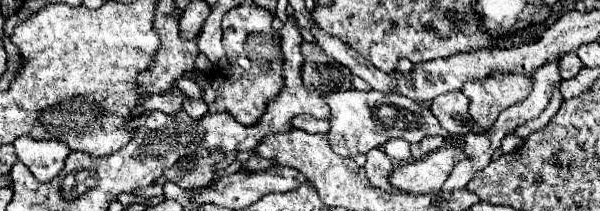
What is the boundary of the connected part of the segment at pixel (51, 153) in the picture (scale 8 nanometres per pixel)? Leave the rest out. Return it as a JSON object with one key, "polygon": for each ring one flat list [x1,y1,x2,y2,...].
{"polygon":[[20,137,16,143,18,159,30,169,30,173,38,181,54,179,66,161,66,143,48,141,48,139,32,139]]}

